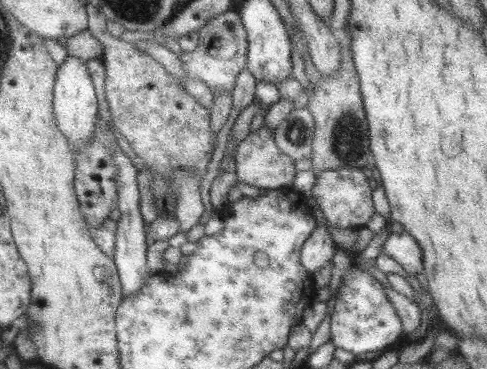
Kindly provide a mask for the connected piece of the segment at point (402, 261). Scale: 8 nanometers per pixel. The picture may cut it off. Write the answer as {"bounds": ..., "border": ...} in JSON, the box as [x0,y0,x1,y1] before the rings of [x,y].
{"bounds":[381,232,428,292],"border":[[[390,232],[388,238],[385,239],[381,253],[392,257],[395,262],[402,268],[402,271],[416,278],[421,285],[421,289],[428,292],[428,286],[425,284],[422,254],[418,244],[406,232],[394,234]]]}

